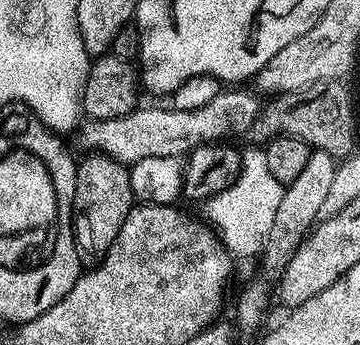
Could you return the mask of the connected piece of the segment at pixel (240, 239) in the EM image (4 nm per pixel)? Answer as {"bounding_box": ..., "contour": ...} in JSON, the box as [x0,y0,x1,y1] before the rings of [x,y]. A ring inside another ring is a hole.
{"bounding_box":[204,146,284,258],"contour":[[[258,146],[249,147],[241,149],[242,161],[238,176],[228,187],[220,190],[220,194],[211,196],[204,204],[213,231],[222,247],[234,258],[257,257],[261,253],[266,245],[268,230],[272,230],[272,222],[276,219],[276,210],[280,207],[284,187],[280,182],[276,182],[276,177],[268,171],[268,158],[265,151]]]}

